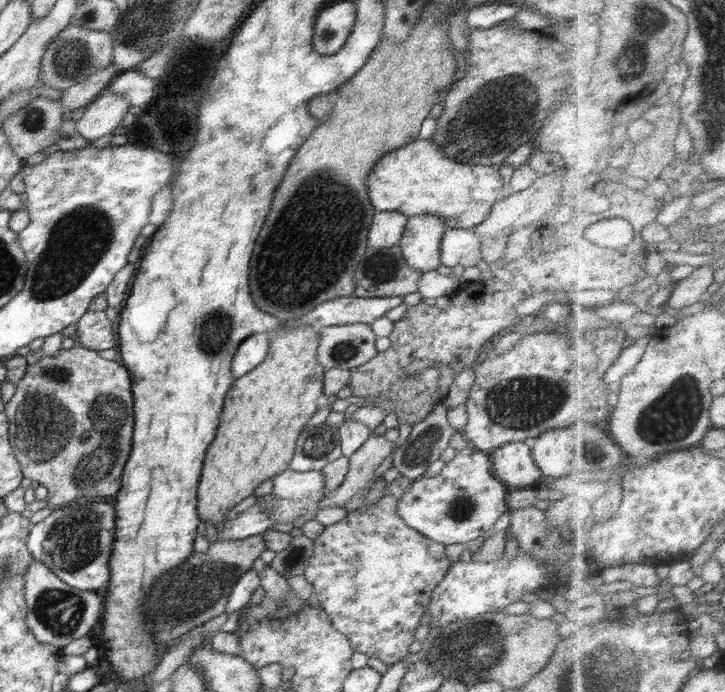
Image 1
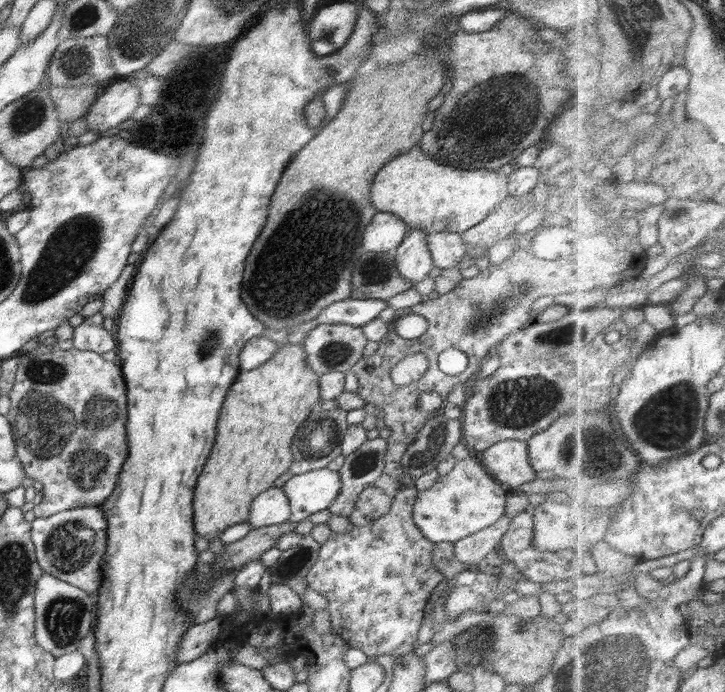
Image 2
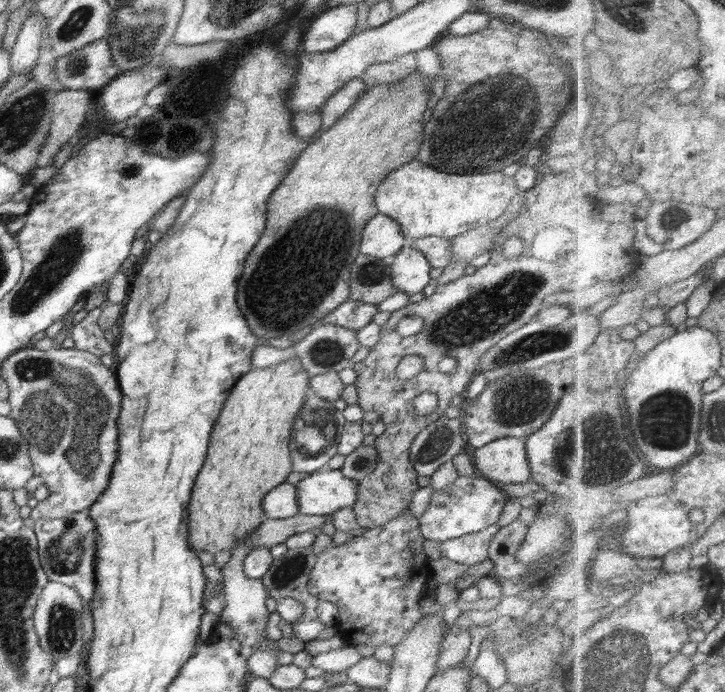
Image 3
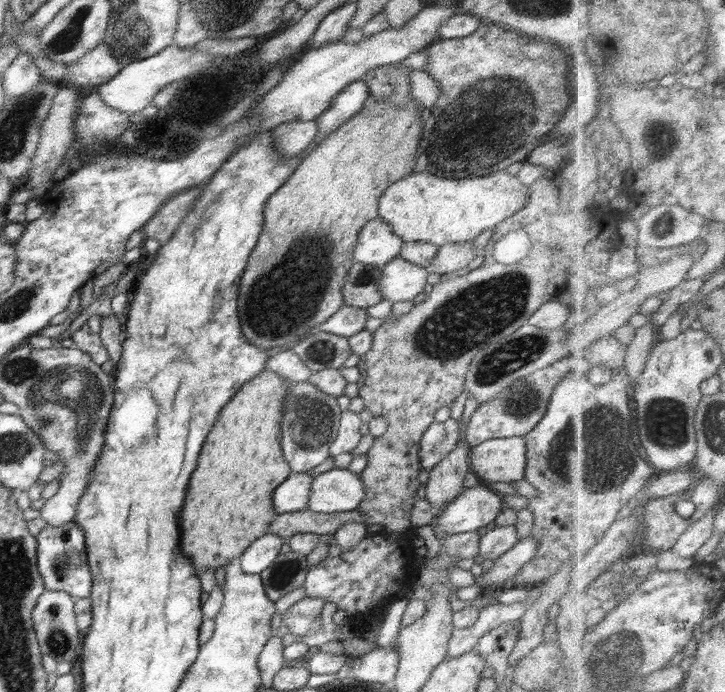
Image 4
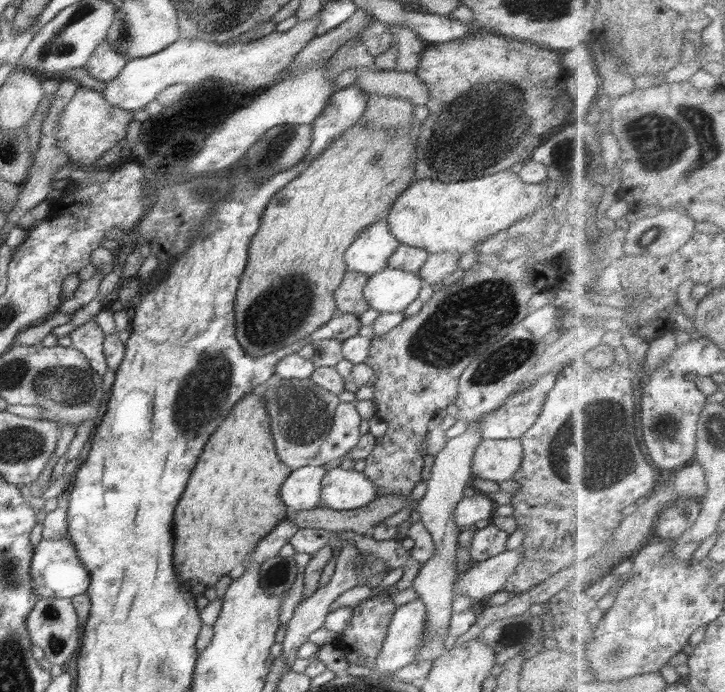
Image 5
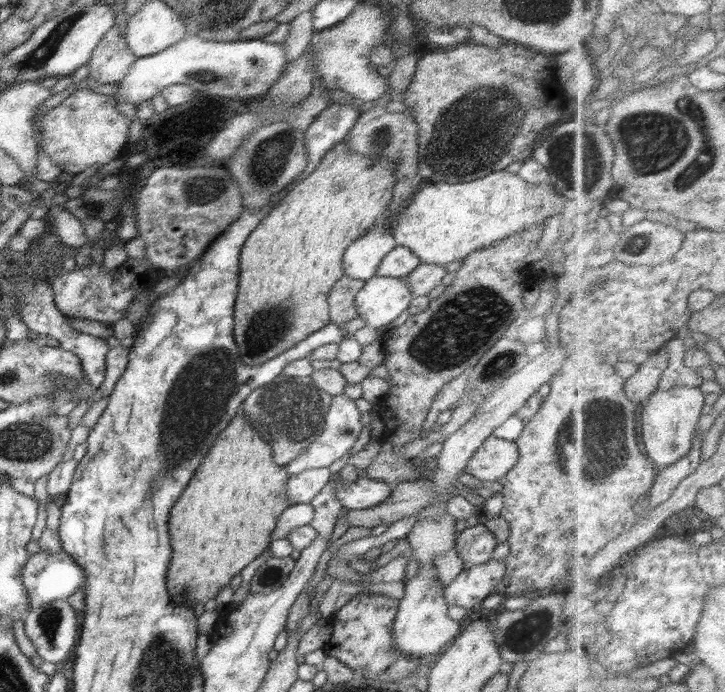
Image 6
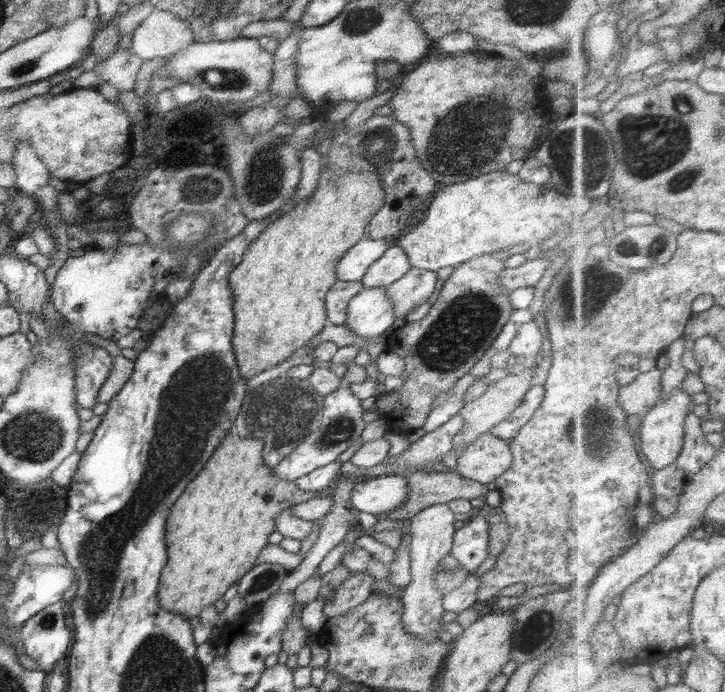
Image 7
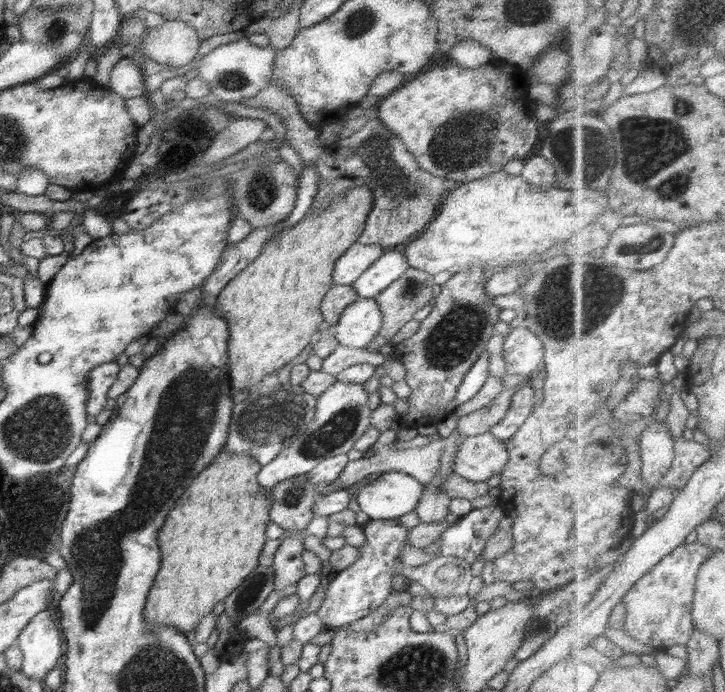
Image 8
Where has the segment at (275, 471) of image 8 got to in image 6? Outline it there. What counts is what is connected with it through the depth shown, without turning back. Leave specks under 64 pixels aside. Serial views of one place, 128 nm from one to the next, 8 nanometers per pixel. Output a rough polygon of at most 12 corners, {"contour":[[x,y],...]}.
{"contour":[[334,396],[322,432],[292,463],[289,475],[329,468],[362,432],[355,400]]}

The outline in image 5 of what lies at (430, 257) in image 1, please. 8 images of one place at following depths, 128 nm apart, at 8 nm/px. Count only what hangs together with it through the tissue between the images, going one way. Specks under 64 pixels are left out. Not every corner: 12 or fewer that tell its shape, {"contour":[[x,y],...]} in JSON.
{"contour":[[386,267],[369,277],[362,296],[370,308],[404,312],[425,282]]}

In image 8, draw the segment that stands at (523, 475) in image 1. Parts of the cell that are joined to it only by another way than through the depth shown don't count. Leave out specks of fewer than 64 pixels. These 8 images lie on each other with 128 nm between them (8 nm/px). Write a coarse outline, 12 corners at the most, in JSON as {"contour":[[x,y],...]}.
{"contour":[[486,432],[459,445],[453,471],[470,482],[501,473],[504,442]]}

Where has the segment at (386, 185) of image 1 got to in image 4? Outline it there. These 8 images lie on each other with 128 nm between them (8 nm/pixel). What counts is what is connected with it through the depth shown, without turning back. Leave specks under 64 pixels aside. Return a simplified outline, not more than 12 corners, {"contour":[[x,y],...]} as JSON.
{"contour":[[412,172],[378,199],[404,242],[476,238],[525,206],[516,175]]}

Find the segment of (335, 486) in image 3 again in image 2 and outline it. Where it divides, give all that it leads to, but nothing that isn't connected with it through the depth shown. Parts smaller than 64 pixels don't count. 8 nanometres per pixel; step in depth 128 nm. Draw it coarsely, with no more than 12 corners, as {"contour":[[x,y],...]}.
{"contour":[[339,471],[294,474],[281,488],[297,524],[330,508]]}

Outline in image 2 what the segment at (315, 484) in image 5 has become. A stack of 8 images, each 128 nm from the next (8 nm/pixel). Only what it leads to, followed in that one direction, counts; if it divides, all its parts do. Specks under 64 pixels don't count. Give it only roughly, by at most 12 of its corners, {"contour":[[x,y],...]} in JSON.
{"contour":[[272,486],[252,501],[247,523],[256,529],[290,518],[288,496]]}

